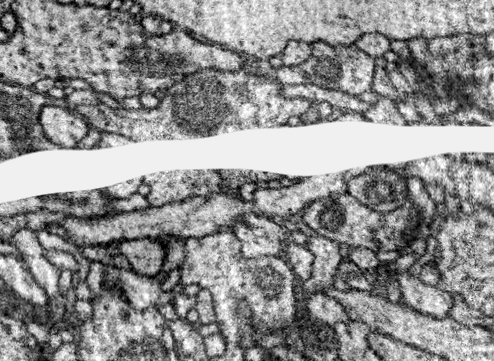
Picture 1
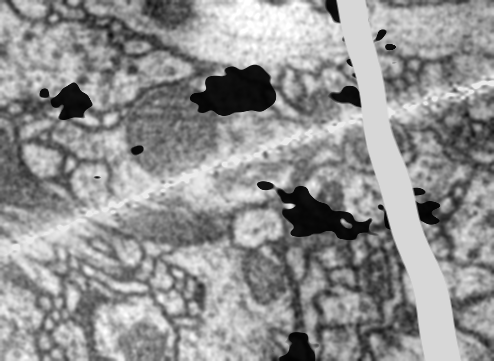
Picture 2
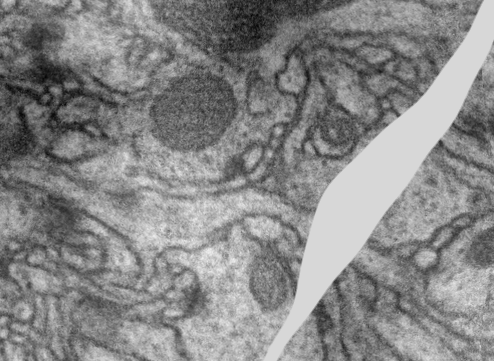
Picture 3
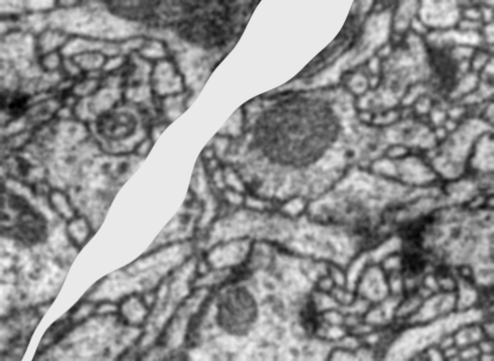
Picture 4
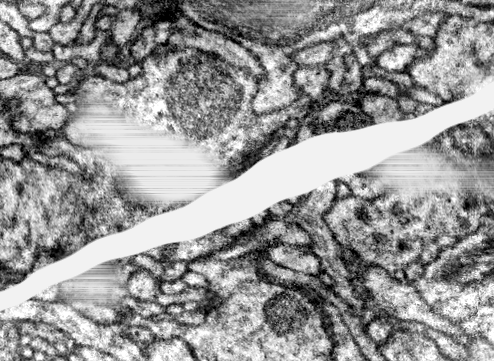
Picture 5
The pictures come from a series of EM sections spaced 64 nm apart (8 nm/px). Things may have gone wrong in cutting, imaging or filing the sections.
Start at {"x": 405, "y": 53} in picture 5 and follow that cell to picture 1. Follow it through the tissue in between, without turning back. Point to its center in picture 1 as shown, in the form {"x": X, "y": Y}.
{"x": 374, "y": 46}

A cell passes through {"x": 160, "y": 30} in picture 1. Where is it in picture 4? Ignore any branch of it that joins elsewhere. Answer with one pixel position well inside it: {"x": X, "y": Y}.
{"x": 354, "y": 81}

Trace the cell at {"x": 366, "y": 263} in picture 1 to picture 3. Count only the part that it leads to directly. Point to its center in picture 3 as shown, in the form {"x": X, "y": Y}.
{"x": 387, "y": 299}

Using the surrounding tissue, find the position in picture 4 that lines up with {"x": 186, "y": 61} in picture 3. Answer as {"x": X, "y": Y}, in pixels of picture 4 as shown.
{"x": 326, "y": 84}

